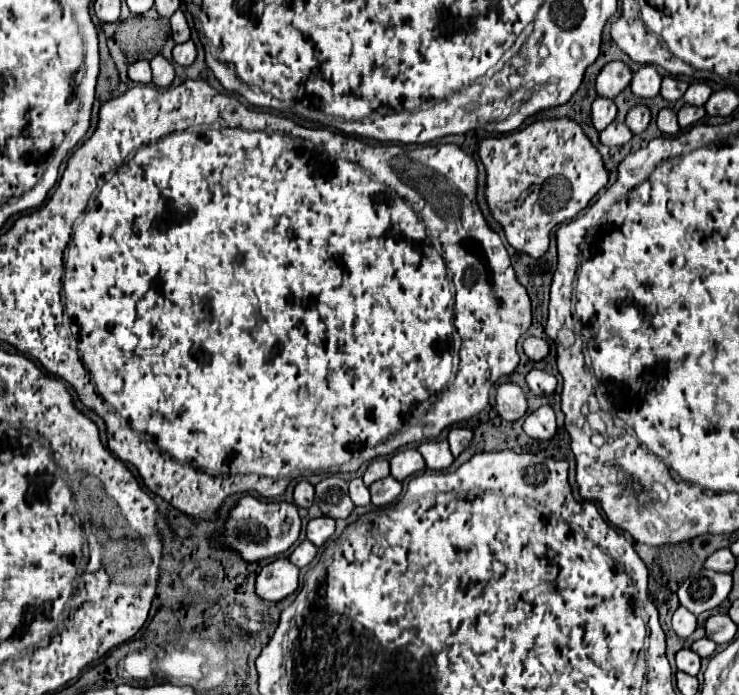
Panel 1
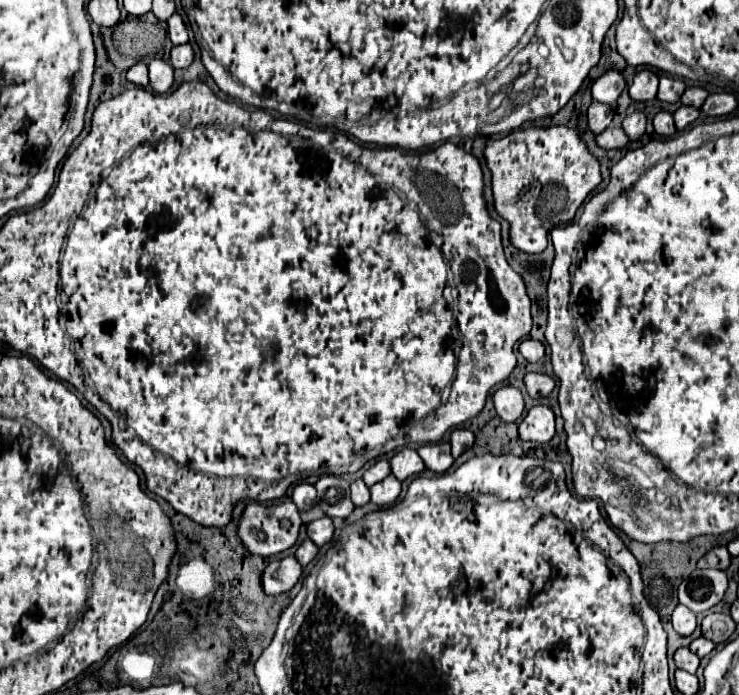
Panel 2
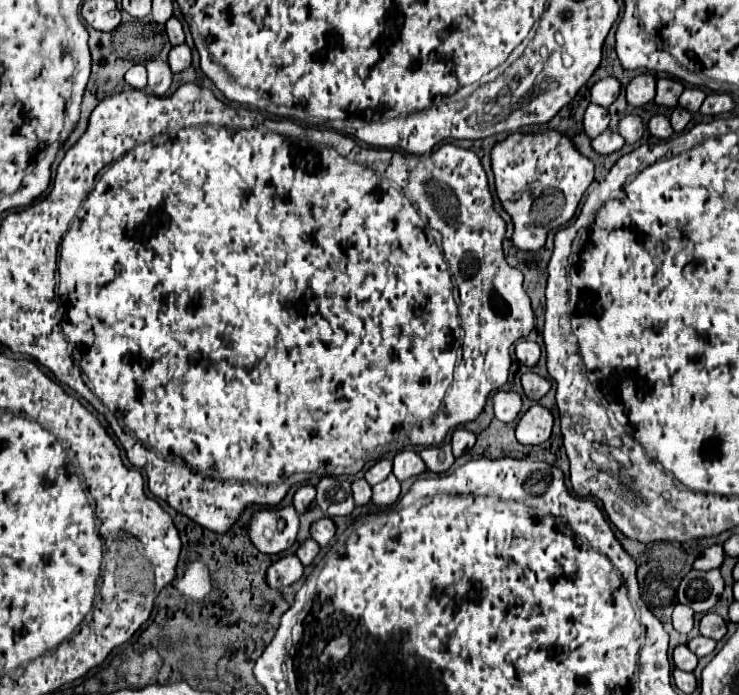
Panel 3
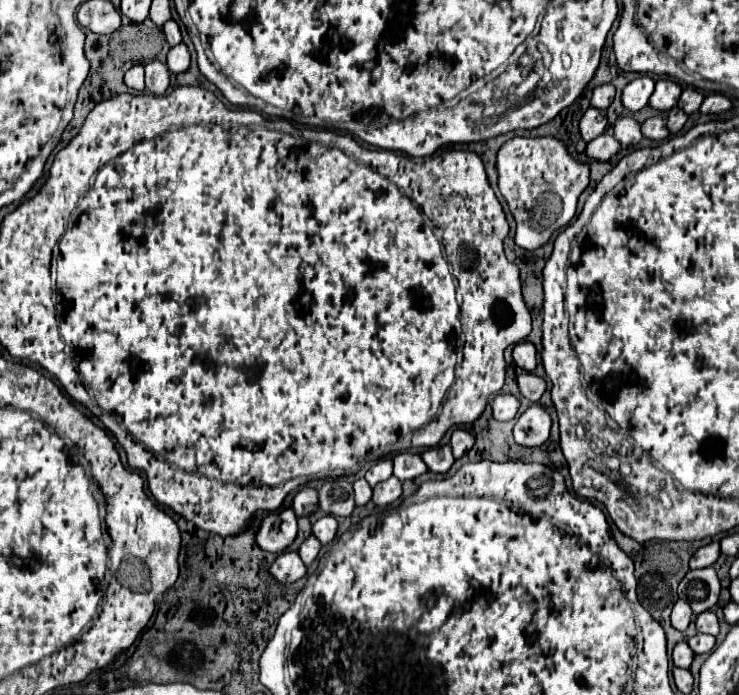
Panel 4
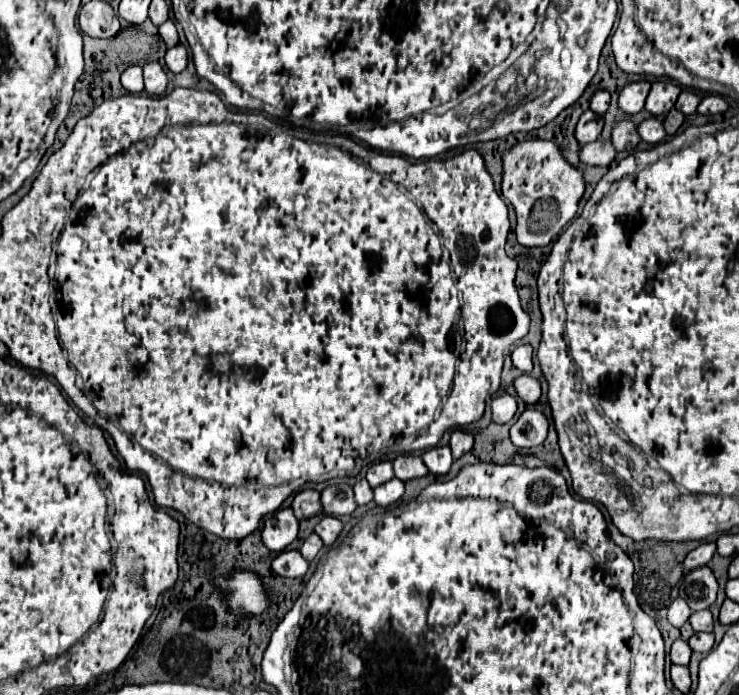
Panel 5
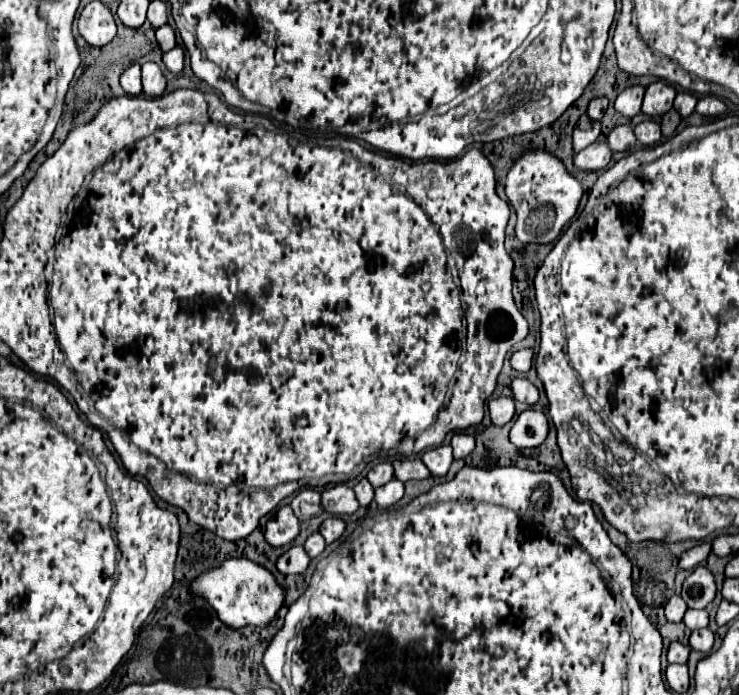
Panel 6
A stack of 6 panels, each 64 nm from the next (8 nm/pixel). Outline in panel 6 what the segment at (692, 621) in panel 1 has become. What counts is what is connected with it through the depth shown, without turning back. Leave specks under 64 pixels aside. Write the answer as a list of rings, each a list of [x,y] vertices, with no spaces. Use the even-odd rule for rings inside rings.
[[[672,596],[668,602],[666,602],[666,606],[664,606],[664,610],[666,610],[666,618],[670,620],[670,622],[682,622],[682,616],[684,616],[684,612],[686,612],[686,602],[682,600],[682,596]]]

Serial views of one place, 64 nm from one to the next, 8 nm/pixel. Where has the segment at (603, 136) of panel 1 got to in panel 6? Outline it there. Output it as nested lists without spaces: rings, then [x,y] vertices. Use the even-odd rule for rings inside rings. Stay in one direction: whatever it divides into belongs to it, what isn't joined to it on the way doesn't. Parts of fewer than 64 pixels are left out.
[[[594,142],[574,156],[574,166],[584,172],[598,172],[606,168],[606,164],[610,162],[610,156],[612,156],[612,150],[606,146],[606,142]]]

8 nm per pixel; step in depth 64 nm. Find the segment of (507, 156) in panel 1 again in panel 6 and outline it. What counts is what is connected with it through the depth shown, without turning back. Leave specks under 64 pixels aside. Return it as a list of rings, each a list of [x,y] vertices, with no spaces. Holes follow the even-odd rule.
[[[534,150],[526,152],[510,168],[506,176],[506,196],[518,214],[516,222],[518,240],[524,244],[528,242],[548,244],[554,242],[562,234],[562,228],[574,218],[582,198],[582,184],[566,172],[564,164],[558,158],[544,150]]]

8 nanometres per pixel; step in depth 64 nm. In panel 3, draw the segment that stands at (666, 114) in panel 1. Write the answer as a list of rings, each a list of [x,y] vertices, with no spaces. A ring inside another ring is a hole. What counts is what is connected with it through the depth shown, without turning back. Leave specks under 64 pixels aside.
[[[662,114],[650,118],[650,122],[648,122],[648,132],[650,132],[652,136],[660,138],[660,140],[666,140],[666,138],[670,138],[670,136],[674,134],[674,130],[672,130],[672,126],[670,126],[670,120],[668,120],[666,116],[662,116]]]

